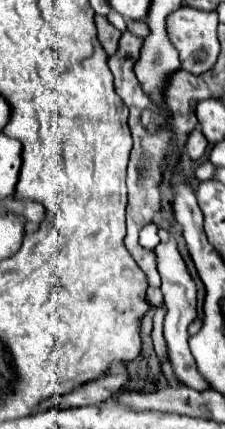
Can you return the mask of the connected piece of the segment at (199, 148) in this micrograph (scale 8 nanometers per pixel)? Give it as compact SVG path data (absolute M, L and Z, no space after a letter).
M200 129L190 131L188 141L186 141L186 153L190 155L190 159L194 159L194 161L196 161L196 159L204 157L206 147L208 147L208 141L206 141L206 137L202 135L202 131L200 131Z

